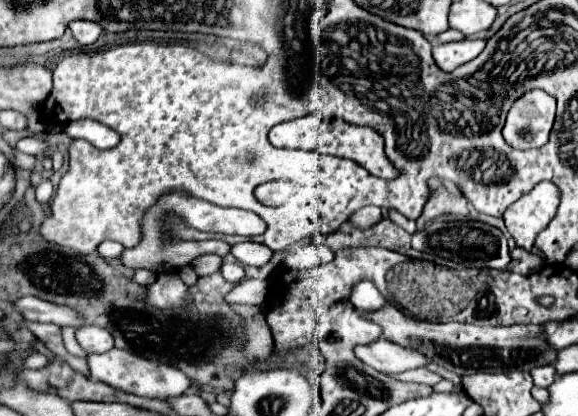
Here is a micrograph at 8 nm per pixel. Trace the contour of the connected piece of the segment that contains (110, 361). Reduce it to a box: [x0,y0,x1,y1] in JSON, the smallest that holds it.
[87,348,191,400]

